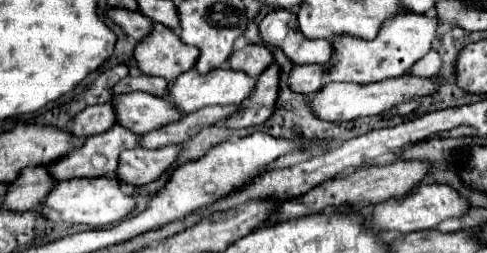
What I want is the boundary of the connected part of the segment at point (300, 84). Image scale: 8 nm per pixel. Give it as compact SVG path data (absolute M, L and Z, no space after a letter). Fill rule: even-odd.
M329 64L293 66L291 76L289 76L291 90L299 92L299 94L313 94L313 92L317 92L323 86L323 82L327 82L325 66L329 66Z

